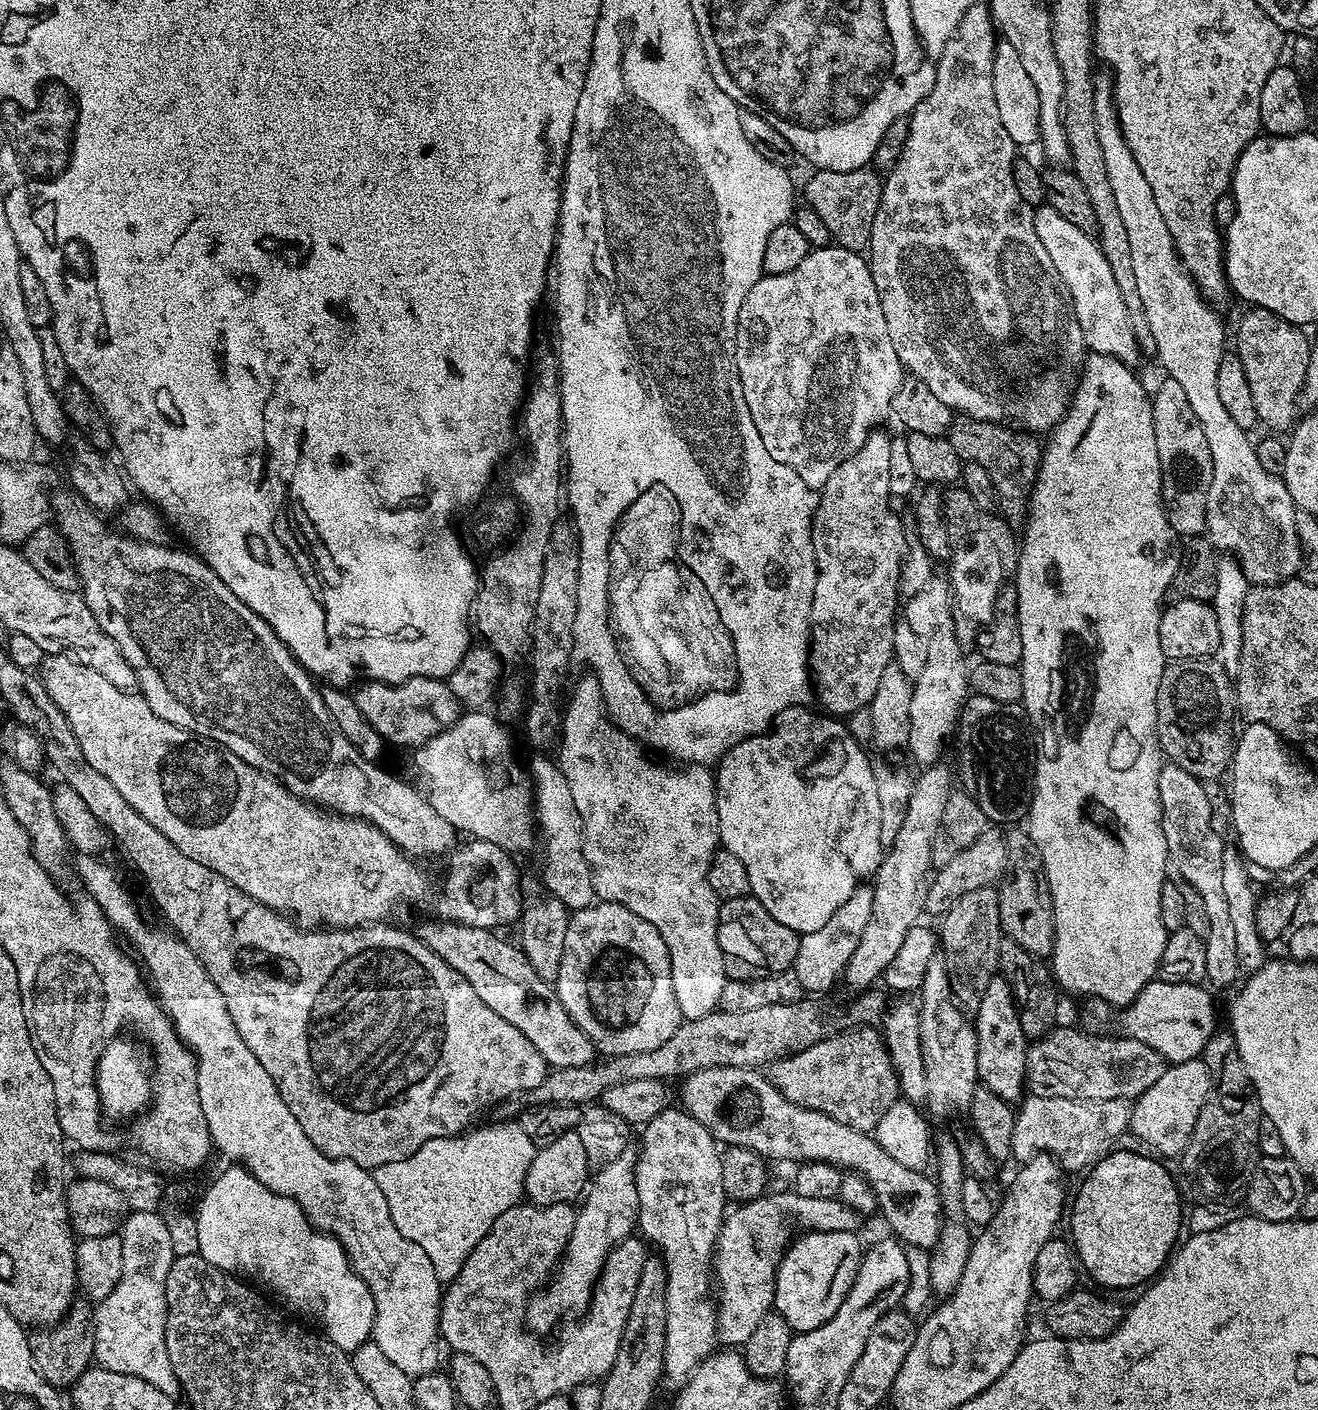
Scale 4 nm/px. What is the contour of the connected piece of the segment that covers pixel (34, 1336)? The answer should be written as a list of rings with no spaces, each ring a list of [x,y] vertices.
[[[75,1301],[58,1324],[38,1328],[29,1333],[31,1361],[34,1362],[39,1376],[57,1390],[66,1390],[76,1384],[94,1360],[94,1312],[85,1301],[82,1302]]]

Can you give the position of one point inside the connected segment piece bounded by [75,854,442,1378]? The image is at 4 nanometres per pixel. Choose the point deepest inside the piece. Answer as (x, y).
(249, 1124)

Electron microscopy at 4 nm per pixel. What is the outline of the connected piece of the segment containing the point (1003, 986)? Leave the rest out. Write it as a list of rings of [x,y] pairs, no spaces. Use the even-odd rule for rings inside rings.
[[[998,974],[990,986],[986,986],[982,1002],[978,1002],[978,1010],[974,1013],[974,1027],[978,1042],[977,1081],[998,1094],[998,1098],[1009,1102],[1019,1101],[1026,1092],[1026,1058],[1030,1041],[1024,1035],[1022,1022],[1018,1022],[1016,1000],[1003,976]]]

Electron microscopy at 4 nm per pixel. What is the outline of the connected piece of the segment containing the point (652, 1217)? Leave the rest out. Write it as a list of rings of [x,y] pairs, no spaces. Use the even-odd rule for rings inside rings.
[[[670,1106],[667,1111],[663,1112],[649,1122],[643,1125],[644,1145],[639,1145],[638,1155],[636,1157],[636,1185],[638,1186],[638,1206],[640,1207],[640,1219],[638,1221],[638,1232],[649,1245],[652,1244],[655,1251],[664,1260],[666,1266],[666,1350],[664,1351],[664,1376],[675,1386],[683,1386],[688,1379],[692,1377],[699,1364],[703,1364],[709,1356],[713,1355],[718,1348],[718,1304],[714,1299],[714,1257],[720,1238],[720,1228],[724,1224],[726,1215],[726,1197],[724,1194],[724,1183],[722,1182],[722,1159],[721,1149],[718,1147],[718,1141],[713,1138],[693,1116],[681,1110],[679,1107]]]

